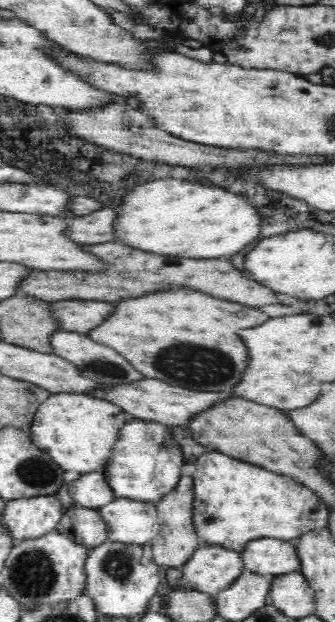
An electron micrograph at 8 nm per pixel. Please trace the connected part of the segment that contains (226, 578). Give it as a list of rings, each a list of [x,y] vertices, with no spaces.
[[[201,540],[193,555],[182,565],[183,581],[187,587],[215,595],[245,569],[236,550]]]

